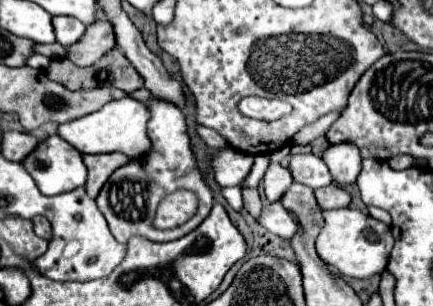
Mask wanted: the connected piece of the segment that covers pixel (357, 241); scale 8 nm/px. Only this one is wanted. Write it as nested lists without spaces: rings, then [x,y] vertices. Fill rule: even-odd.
[[[353,208],[325,210],[323,220],[325,224],[315,242],[321,260],[325,260],[327,264],[335,266],[341,274],[351,278],[371,278],[387,266],[389,252],[393,248],[393,234],[389,226]]]

